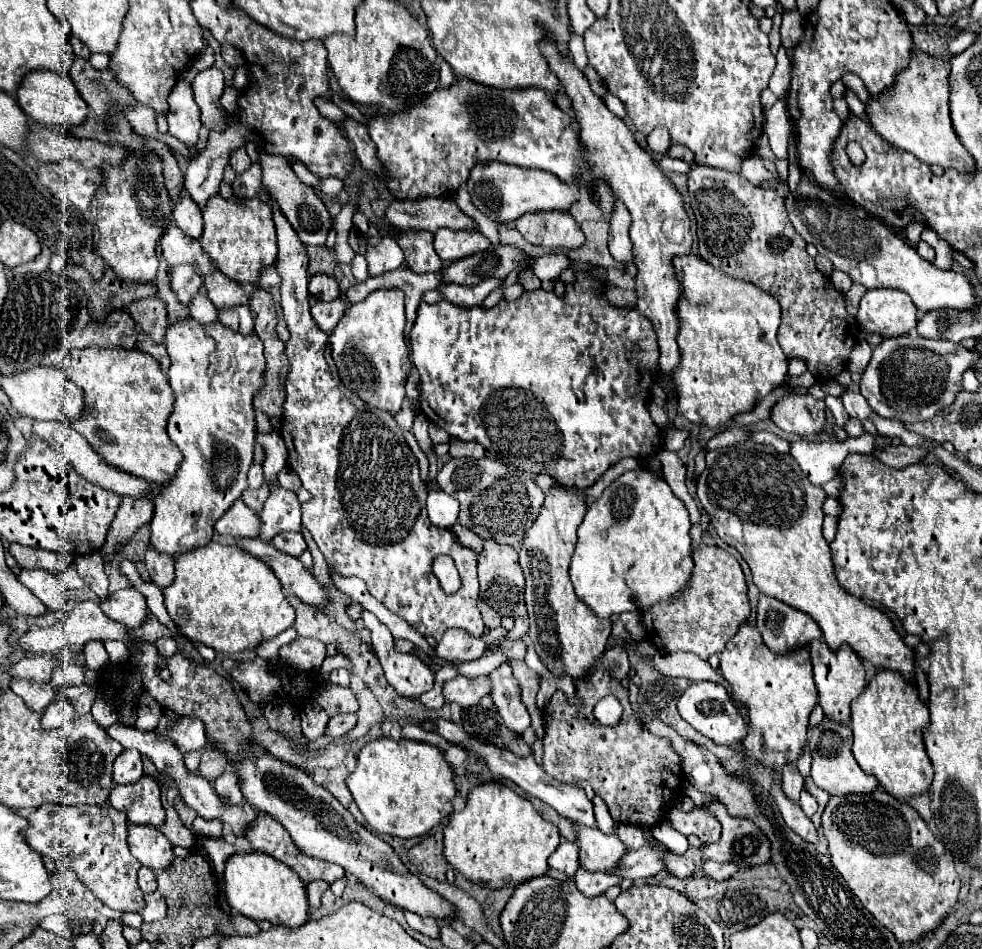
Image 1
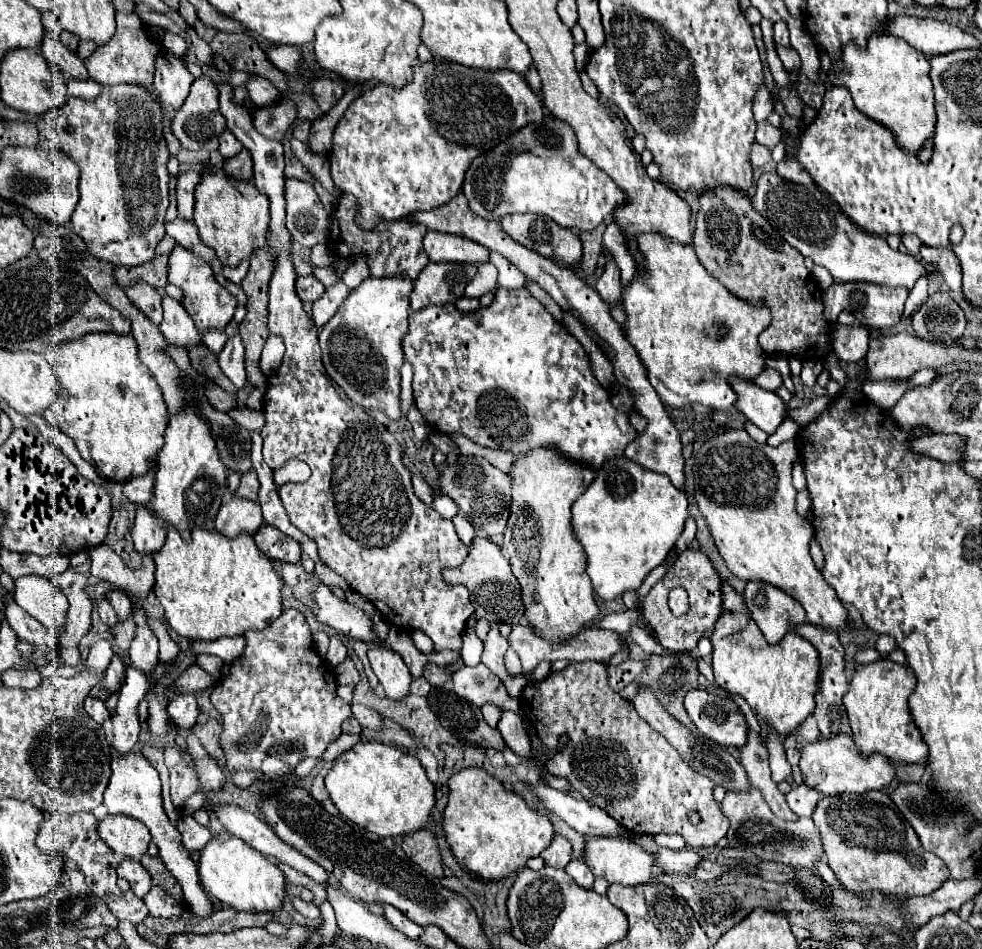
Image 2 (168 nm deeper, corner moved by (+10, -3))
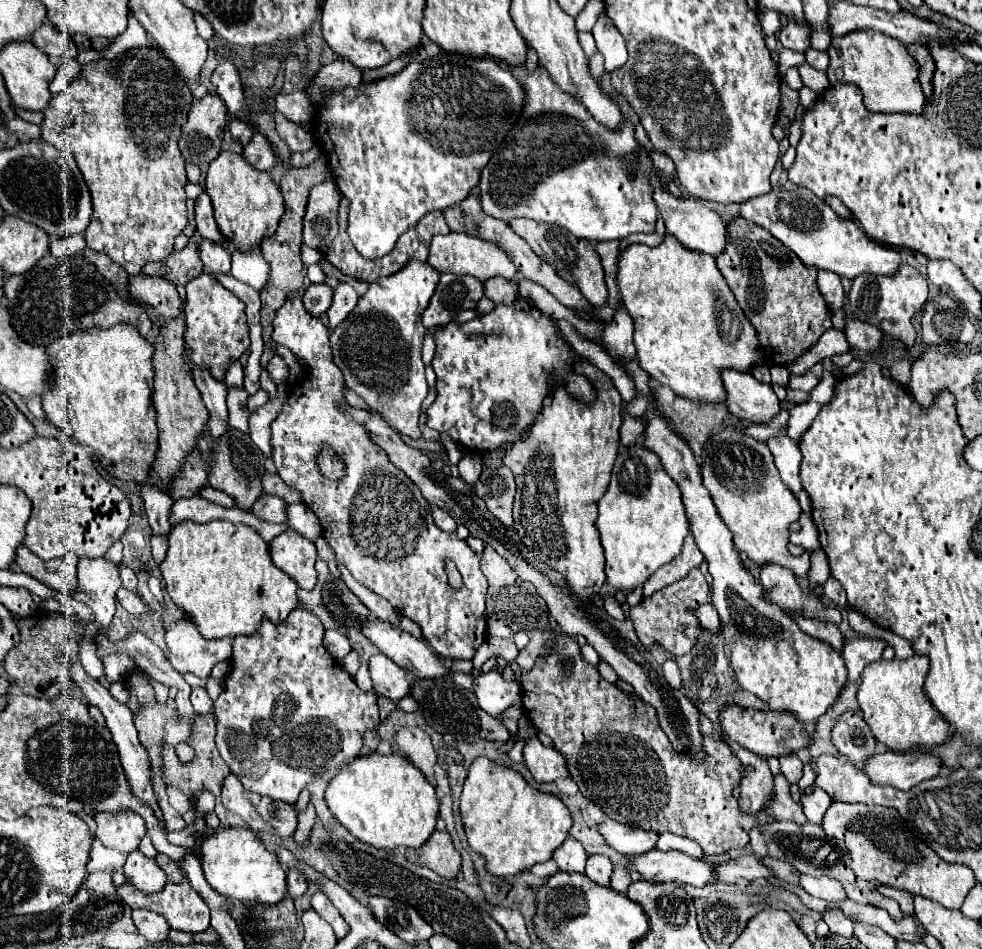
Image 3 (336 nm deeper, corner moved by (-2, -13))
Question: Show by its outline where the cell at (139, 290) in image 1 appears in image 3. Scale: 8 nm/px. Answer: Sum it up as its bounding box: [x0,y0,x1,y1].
[144,241,204,285]

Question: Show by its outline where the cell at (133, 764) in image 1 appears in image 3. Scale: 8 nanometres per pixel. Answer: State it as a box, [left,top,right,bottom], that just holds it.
[164,617,232,679]

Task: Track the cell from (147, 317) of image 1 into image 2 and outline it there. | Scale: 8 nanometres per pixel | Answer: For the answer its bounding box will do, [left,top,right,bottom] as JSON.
[126,285,162,325]

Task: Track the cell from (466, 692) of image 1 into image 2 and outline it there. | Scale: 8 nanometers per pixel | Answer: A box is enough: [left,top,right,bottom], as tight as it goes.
[452,663,524,716]

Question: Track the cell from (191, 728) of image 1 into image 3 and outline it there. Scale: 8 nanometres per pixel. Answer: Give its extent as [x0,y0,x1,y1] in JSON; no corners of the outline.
[190,687,212,715]

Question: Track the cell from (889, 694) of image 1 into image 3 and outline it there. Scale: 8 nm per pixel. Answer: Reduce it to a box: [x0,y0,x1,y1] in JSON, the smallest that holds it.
[858,655,950,751]

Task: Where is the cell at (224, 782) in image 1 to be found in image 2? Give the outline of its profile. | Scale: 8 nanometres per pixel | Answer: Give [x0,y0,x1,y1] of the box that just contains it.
[210,609,352,789]

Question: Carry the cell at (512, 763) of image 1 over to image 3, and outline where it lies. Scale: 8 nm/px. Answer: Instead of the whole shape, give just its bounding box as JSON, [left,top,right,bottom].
[600,819,658,855]

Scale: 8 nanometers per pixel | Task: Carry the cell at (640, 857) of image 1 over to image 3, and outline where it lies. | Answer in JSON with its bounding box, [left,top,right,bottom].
[716,855,774,883]

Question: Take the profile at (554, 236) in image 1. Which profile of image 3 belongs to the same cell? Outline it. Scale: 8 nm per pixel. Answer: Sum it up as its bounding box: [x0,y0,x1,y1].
[508,219,608,307]

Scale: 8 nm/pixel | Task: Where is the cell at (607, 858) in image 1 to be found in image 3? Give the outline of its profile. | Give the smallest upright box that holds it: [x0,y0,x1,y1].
[630,849,716,887]

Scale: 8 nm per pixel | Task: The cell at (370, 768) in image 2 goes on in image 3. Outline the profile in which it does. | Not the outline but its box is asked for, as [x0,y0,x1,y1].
[326,753,438,849]

